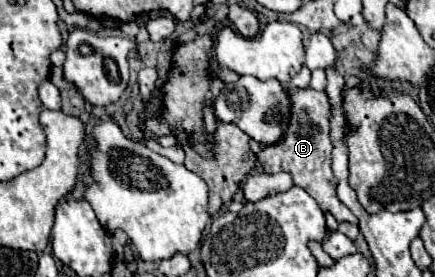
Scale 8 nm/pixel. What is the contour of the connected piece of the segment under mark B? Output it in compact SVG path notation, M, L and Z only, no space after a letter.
M286 87L286 97L290 101L290 121L284 129L284 135L278 143L262 147L262 151L256 155L258 161L264 167L264 173L276 175L276 173L290 173L296 187L302 187L324 213L332 213L338 223L348 221L356 225L356 215L338 199L336 187L338 179L332 171L332 139L330 139L330 117L332 117L332 105L326 95L326 91L316 91L312 87L298 89L298 87Z

